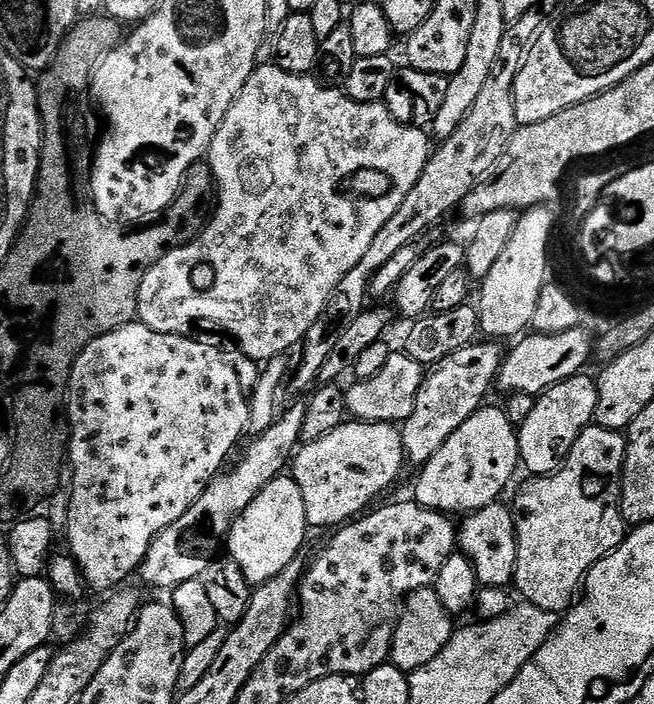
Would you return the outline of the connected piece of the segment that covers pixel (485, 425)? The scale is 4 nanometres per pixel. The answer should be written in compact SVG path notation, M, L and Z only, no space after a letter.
M482 406L473 416L466 418L466 422L446 438L446 446L442 446L442 450L419 469L415 503L445 514L471 514L503 497L500 495L507 490L516 468L518 472L521 467L520 438L503 407L488 407Z

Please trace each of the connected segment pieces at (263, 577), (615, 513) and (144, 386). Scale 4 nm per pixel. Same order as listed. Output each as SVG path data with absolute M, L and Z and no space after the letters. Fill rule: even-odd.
M281 474L274 477L242 510L242 514L232 524L226 537L226 552L242 566L242 574L253 586L270 582L290 562L301 555L300 547L304 544L304 535L310 532L306 518L306 502L302 502L302 490L298 490L298 482L291 475Z
M591 423L574 442L564 465L550 476L532 476L516 492L516 579L514 588L529 604L547 612L567 613L581 591L588 572L604 556L609 556L626 535L626 521L620 509L620 482L624 479L624 459L628 441L623 431Z
M139 322L123 324L121 328L115 328L94 338L94 342L90 342L90 346L86 346L86 350L82 350L82 354L78 354L72 367L72 377L66 393L66 411L70 425L66 460L70 465L70 476L72 472L72 501L68 504L68 544L72 547L70 549L71 557L80 565L83 577L91 587L93 584L96 588L119 589L123 585L120 583L131 572L133 575L139 569L154 538L158 538L158 534L162 534L162 530L166 530L171 524L178 522L178 518L182 518L182 514L186 514L186 510L190 510L190 506L194 506L194 502L198 502L200 495L208 489L209 482L229 463L228 455L235 450L240 435L249 431L250 396L247 391L244 393L243 384L244 367L249 367L249 364L248 357L239 350L227 352L224 348L215 348L212 344L191 340L188 334L175 332L162 334L158 330L150 330L150 326Z

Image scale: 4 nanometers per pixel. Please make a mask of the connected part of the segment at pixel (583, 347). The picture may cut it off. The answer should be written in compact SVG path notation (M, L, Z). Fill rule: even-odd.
M583 327L566 330L558 334L541 336L528 334L517 339L512 349L507 349L500 366L498 388L504 394L524 392L527 396L539 396L545 388L558 382L566 382L566 378L581 375L588 364L588 359L594 356L594 336L584 332Z

